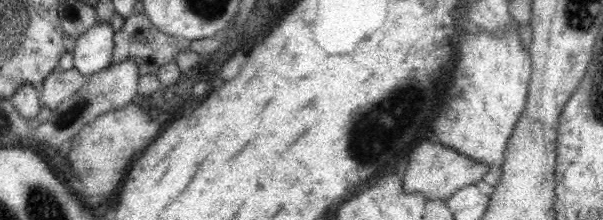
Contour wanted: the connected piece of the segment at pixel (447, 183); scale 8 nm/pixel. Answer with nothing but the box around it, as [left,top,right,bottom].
[402,141,485,200]

